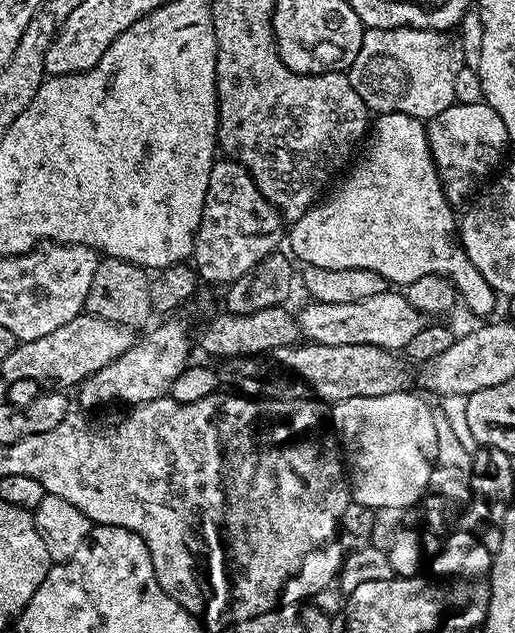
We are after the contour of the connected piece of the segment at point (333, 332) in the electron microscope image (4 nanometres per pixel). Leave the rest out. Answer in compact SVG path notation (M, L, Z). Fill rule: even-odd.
M400 291L370 295L362 303L308 303L298 313L298 320L301 334L318 345L373 345L393 351L403 351L426 323L425 314L419 313Z

